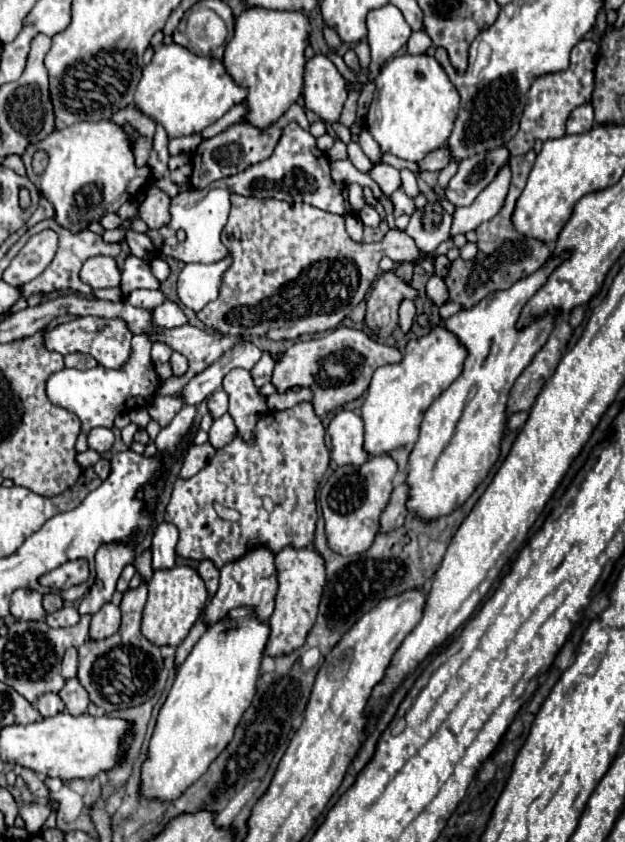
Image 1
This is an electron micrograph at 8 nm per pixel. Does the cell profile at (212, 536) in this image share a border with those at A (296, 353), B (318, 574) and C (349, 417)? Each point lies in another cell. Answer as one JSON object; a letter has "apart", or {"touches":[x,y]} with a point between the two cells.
{"A":{"touches":[314,411]},"B":{"touches":[293,546]},"C":{"touches":[328,444]}}

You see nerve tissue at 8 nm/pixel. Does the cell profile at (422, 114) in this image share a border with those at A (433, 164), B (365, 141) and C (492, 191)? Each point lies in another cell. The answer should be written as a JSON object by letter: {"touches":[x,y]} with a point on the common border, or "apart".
{"A":{"touches":[431,151]},"B":{"touches":[374,138]},"C":"apart"}

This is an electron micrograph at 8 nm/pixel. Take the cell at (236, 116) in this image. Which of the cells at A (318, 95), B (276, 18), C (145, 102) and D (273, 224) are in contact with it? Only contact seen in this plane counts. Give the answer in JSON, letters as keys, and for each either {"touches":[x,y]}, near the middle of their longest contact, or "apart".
{"A":"apart","B":{"touches":[248,111]},"C":{"touches":[222,115]},"D":"apart"}

